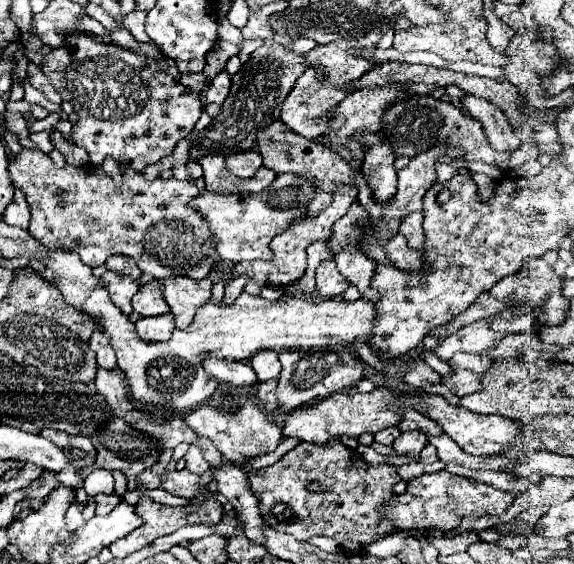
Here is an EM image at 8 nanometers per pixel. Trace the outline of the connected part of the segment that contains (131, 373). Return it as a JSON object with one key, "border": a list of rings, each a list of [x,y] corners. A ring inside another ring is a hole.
{"border":[[[50,252],[46,266],[54,270],[58,290],[62,292],[64,300],[98,320],[102,332],[110,336],[110,344],[118,358],[118,368],[128,378],[132,398],[146,406],[158,406],[160,410],[188,412],[204,404],[214,394],[218,380],[206,376],[200,364],[206,352],[226,360],[248,360],[260,350],[280,352],[288,348],[352,348],[354,344],[370,346],[372,340],[376,304],[364,298],[348,302],[342,296],[336,296],[308,302],[306,298],[284,296],[270,302],[262,296],[242,292],[232,306],[226,306],[224,302],[208,302],[200,306],[194,316],[194,324],[190,324],[186,330],[176,328],[170,340],[148,344],[138,338],[134,324],[120,312],[118,306],[112,304],[102,280],[92,274],[90,266],[80,262],[76,252]]]}

